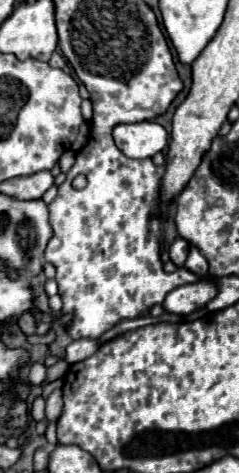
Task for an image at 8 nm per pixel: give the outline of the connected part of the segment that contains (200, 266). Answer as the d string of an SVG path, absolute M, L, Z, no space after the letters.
M194 246L190 248L190 254L188 254L188 260L186 260L184 268L194 272L196 276L206 276L208 274L208 262L206 262L206 258L202 258L202 254L198 250L194 250Z

